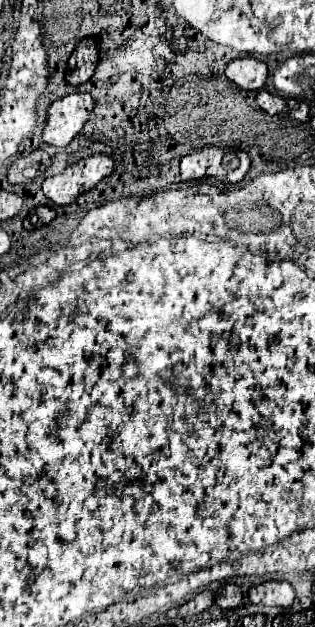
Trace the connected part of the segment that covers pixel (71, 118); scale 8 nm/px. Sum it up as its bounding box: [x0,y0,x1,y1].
[40,94,92,148]

